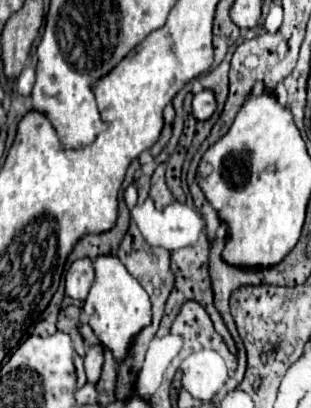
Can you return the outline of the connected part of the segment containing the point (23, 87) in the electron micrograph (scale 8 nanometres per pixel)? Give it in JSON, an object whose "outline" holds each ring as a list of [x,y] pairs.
{"outline":[[[24,67],[20,77],[16,79],[16,89],[18,89],[20,95],[30,95],[32,85],[34,85],[34,69],[32,67]]]}

